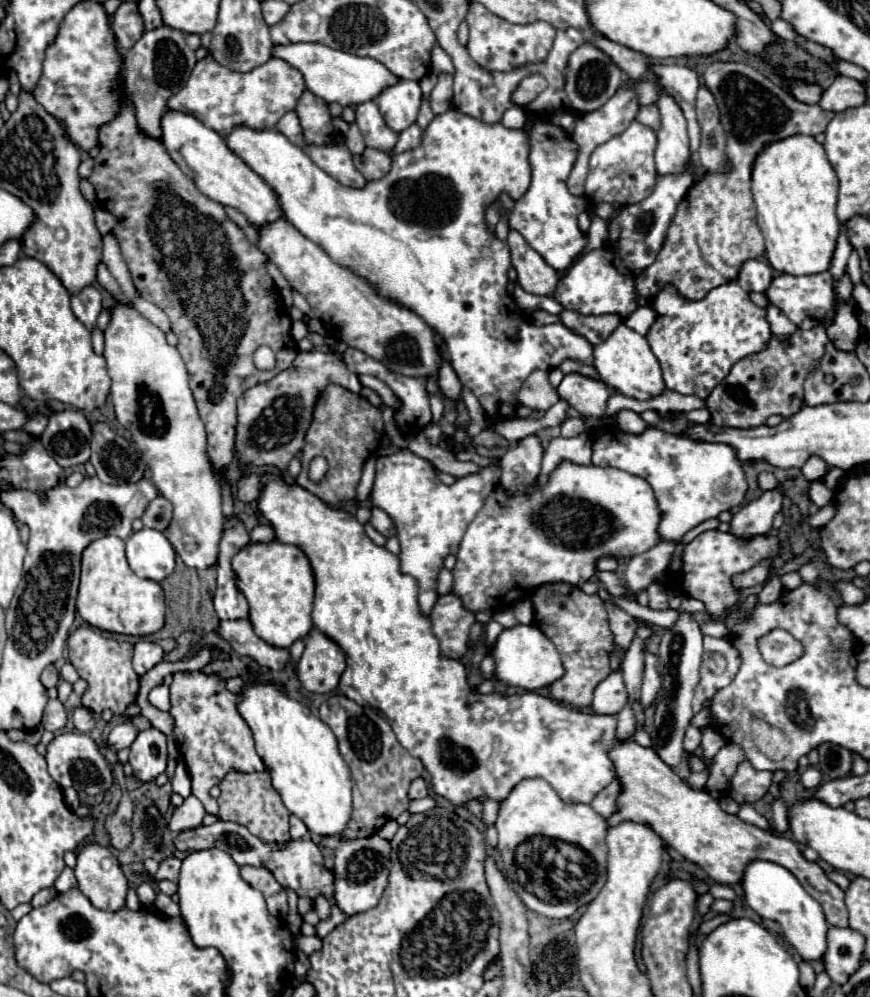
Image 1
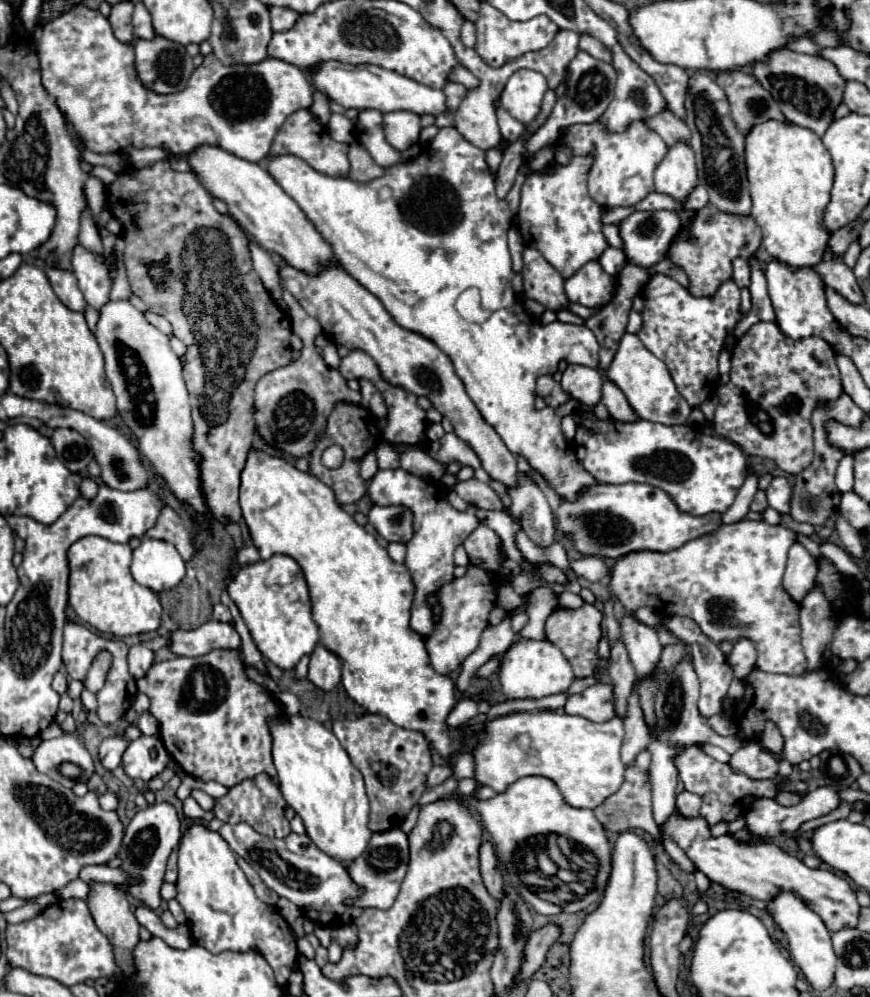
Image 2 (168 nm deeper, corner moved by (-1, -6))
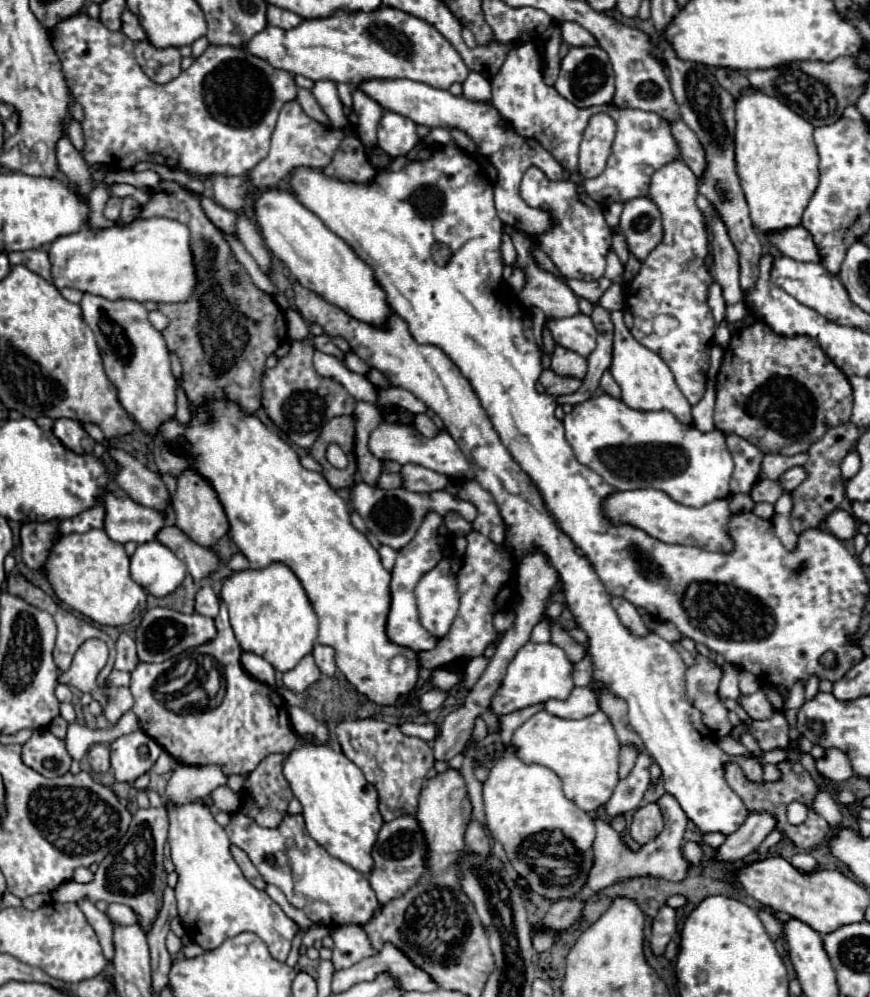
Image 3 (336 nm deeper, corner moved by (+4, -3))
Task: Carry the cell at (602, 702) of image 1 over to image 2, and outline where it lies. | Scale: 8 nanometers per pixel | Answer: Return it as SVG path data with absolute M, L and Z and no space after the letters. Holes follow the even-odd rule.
M595 683L583 693L569 695L563 707L567 715L579 715L589 721L601 723L615 717L615 707L611 707L611 685Z

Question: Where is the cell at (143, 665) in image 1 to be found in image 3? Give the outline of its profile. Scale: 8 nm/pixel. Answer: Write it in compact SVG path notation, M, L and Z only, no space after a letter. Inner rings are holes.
M120 634L118 642L116 642L116 650L118 650L118 654L116 654L114 668L122 670L122 672L132 672L140 662L138 654L136 654L134 640L128 634Z

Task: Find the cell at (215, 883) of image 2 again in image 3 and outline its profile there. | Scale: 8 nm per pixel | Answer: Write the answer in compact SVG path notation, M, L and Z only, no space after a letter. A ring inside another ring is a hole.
M198 800L192 804L174 806L168 810L168 814L168 842L178 874L174 894L178 902L178 916L182 918L188 938L204 950L214 950L232 936L254 932L264 940L272 958L284 962L292 948L292 938L298 932L298 924L290 920L266 892L256 890L244 878L230 854L230 840L224 828L216 824L208 806Z

